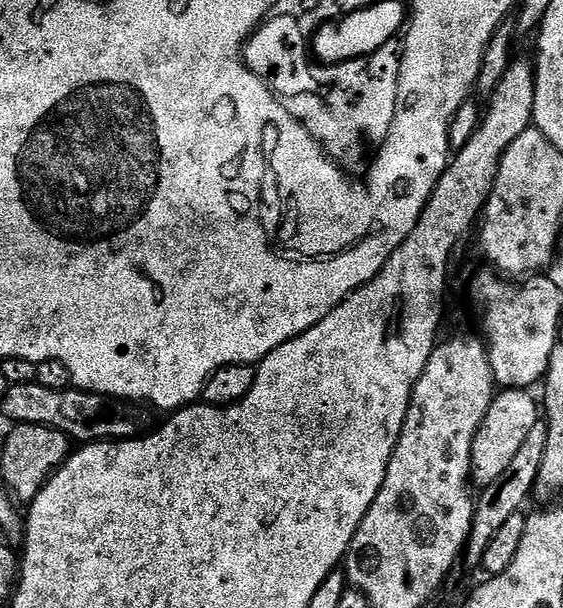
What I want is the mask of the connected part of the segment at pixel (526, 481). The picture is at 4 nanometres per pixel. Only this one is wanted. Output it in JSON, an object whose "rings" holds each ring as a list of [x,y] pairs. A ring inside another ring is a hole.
{"rings":[[[540,419],[529,431],[529,436],[525,438],[525,444],[519,448],[517,455],[509,462],[509,467],[497,478],[497,483],[486,486],[482,490],[483,494],[478,494],[475,502],[475,514],[471,524],[471,534],[467,539],[465,550],[465,561],[475,567],[482,566],[485,547],[489,547],[489,542],[493,540],[493,535],[497,535],[497,530],[508,521],[515,513],[524,508],[530,497],[535,493],[535,484],[541,471],[541,459],[545,459],[545,439],[547,438],[546,420]]]}

